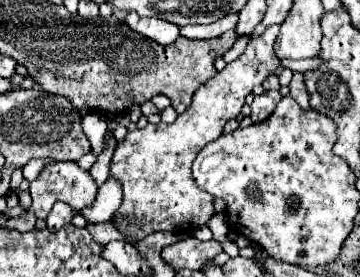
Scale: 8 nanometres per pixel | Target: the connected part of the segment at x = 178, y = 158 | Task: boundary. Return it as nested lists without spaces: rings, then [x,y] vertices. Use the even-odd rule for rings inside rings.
[[[277,25],[269,27],[261,37],[251,37],[247,49],[229,63],[221,73],[211,77],[199,91],[195,91],[193,101],[185,113],[181,113],[173,123],[147,123],[143,129],[129,131],[123,141],[117,143],[113,159],[111,159],[111,177],[117,179],[123,185],[123,203],[113,215],[113,225],[119,233],[131,239],[135,245],[137,241],[145,239],[151,233],[167,231],[167,233],[181,233],[187,229],[201,227],[213,217],[213,197],[205,191],[201,191],[193,179],[191,179],[191,163],[197,157],[197,153],[211,141],[215,141],[223,133],[223,125],[237,117],[241,113],[241,107],[245,103],[245,97],[253,91],[255,85],[261,85],[269,75],[277,73],[281,69],[281,61],[273,51],[273,43],[277,39]]]

